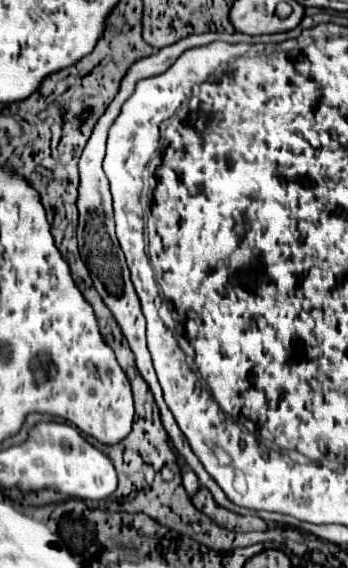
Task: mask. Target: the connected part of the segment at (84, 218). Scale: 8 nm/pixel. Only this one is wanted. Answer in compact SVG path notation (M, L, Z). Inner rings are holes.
M299 25L297 29L293 31L287 31L287 33L277 33L277 35L263 35L263 37L247 37L247 35L241 35L241 33L199 33L199 35L191 35L191 37L185 37L183 41L177 41L175 45L169 45L167 49L159 49L155 51L153 55L149 55L147 59L139 59L137 63L131 65L131 69L127 71L127 75L123 77L121 81L121 87L119 87L119 93L115 95L115 99L109 103L109 107L105 109L105 113L99 117L99 121L95 123L93 127L93 133L83 149L83 155L79 159L79 177L81 177L81 183L79 183L79 199L77 199L77 209L79 209L79 225L77 225L77 239L79 239L79 251L81 251L81 257L87 265L87 269L91 271L91 275L95 279L99 279L99 283L103 283L105 291L107 293L101 293L105 305L111 309L111 313L115 315L123 335L127 337L129 341L129 347L131 351L135 353L135 361L137 361L137 367L139 367L139 373L143 375L143 379L147 381L147 385L151 387L153 395L155 395L155 403L159 407L159 413L161 413L161 421L163 421L163 427L169 435L169 439L173 441L177 453L187 461L187 465L193 469L193 473L199 477L201 485L207 487L213 495L213 499L229 509L229 511L235 511L239 515L251 515L255 511L251 509L243 509L243 507L237 507L233 505L225 493L219 489L219 485L215 485L215 481L211 481L211 475L203 469L201 461L191 453L191 447L187 445L187 439L183 437L183 433L179 433L179 427L175 425L175 419L171 417L171 411L167 409L165 401L163 401L163 391L161 391L161 385L157 381L157 375L155 375L155 369L153 369L153 363L151 363L151 353L147 349L147 341L145 341L145 317L141 313L141 305L139 305L139 299L137 299L137 293L133 289L133 283L131 283L131 277L127 275L127 265L125 265L125 257L123 257L123 251L119 247L119 241L115 237L115 223L113 223L113 207L111 207L111 191L109 191L109 181L101 169L101 163L103 163L103 157L105 157L105 141L107 141L107 131L111 127L111 123L115 121L115 117L119 115L121 111L121 105L133 95L133 89L137 85L137 81L141 79L147 79L147 77L153 77L153 75L159 75L163 71L167 71L167 67L173 65L173 61L187 49L191 47L199 47L199 45L207 45L207 43L213 43L213 41L225 41L225 43L281 43L285 39L291 39L295 31L303 29L305 25Z

